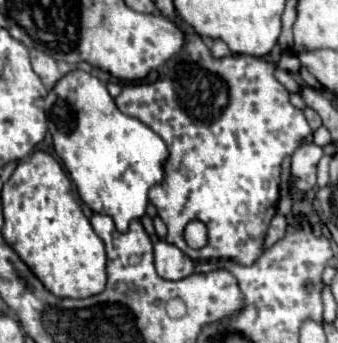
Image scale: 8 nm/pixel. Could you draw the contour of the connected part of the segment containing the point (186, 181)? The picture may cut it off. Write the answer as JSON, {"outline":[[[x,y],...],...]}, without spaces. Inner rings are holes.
{"outline":[[[187,34],[187,42],[183,46],[183,50],[173,56],[169,62],[165,62],[159,70],[159,78],[153,82],[153,84],[125,84],[121,94],[115,98],[115,104],[121,112],[133,116],[133,118],[139,118],[143,124],[147,124],[153,132],[157,132],[165,144],[167,144],[167,150],[169,150],[169,156],[165,160],[165,180],[161,180],[161,184],[157,184],[157,188],[151,188],[149,190],[149,200],[155,204],[161,220],[167,224],[167,242],[169,244],[175,244],[177,248],[181,248],[191,260],[209,260],[209,258],[227,258],[227,260],[233,260],[237,264],[243,264],[243,266],[249,266],[253,262],[257,262],[257,258],[261,256],[261,252],[265,250],[263,244],[265,244],[265,236],[267,236],[267,226],[271,222],[271,218],[275,216],[275,206],[277,206],[277,200],[279,200],[279,174],[281,174],[281,162],[287,154],[293,154],[297,150],[297,146],[301,144],[303,136],[311,134],[311,128],[303,116],[303,112],[295,106],[291,106],[289,102],[289,92],[285,90],[283,84],[279,84],[273,76],[273,62],[269,60],[263,60],[263,58],[255,58],[255,56],[229,56],[229,58],[213,58],[211,56],[211,50],[201,42],[199,36],[195,34]],[[191,220],[201,220],[207,230],[209,230],[209,242],[207,246],[203,246],[201,250],[191,250],[187,246],[187,242],[183,240],[183,230],[187,226],[187,222]]]}

